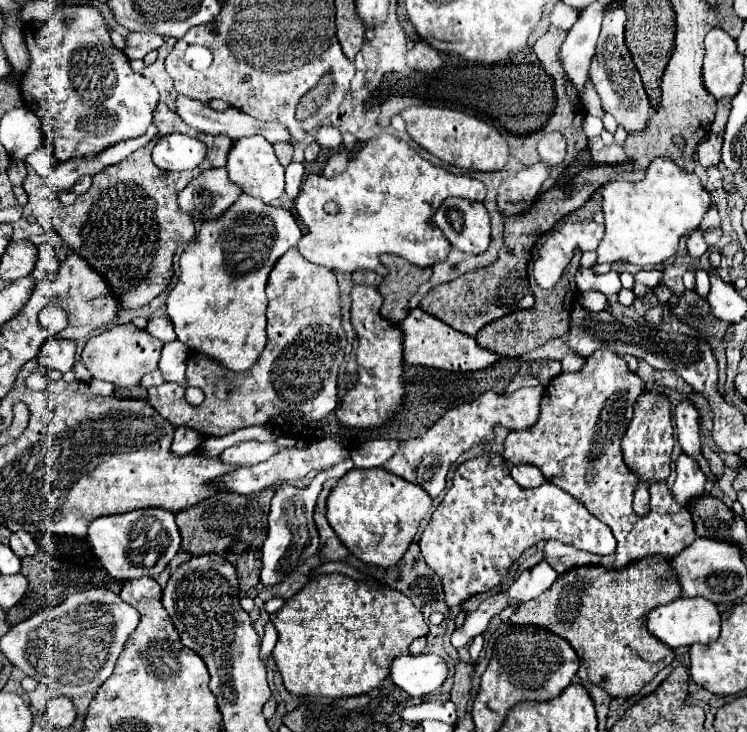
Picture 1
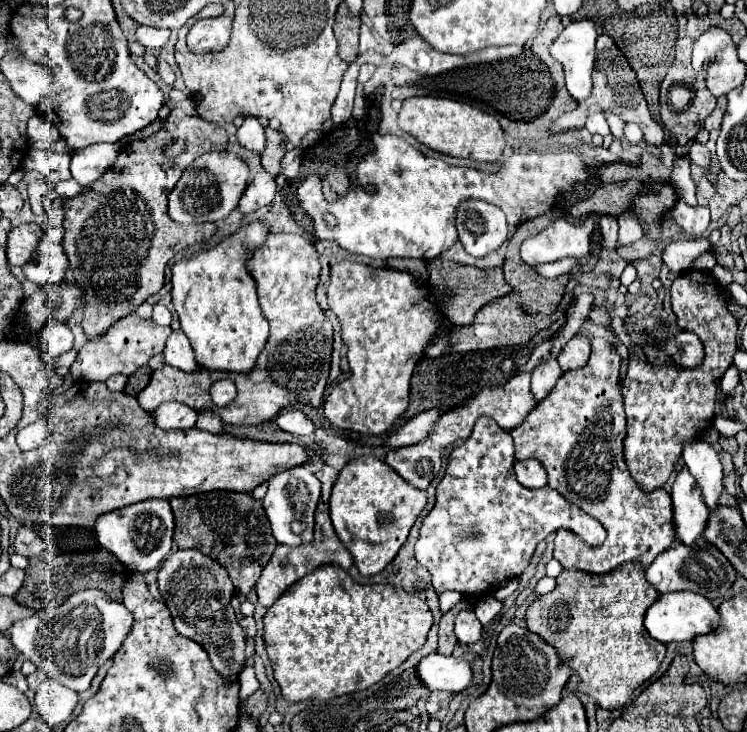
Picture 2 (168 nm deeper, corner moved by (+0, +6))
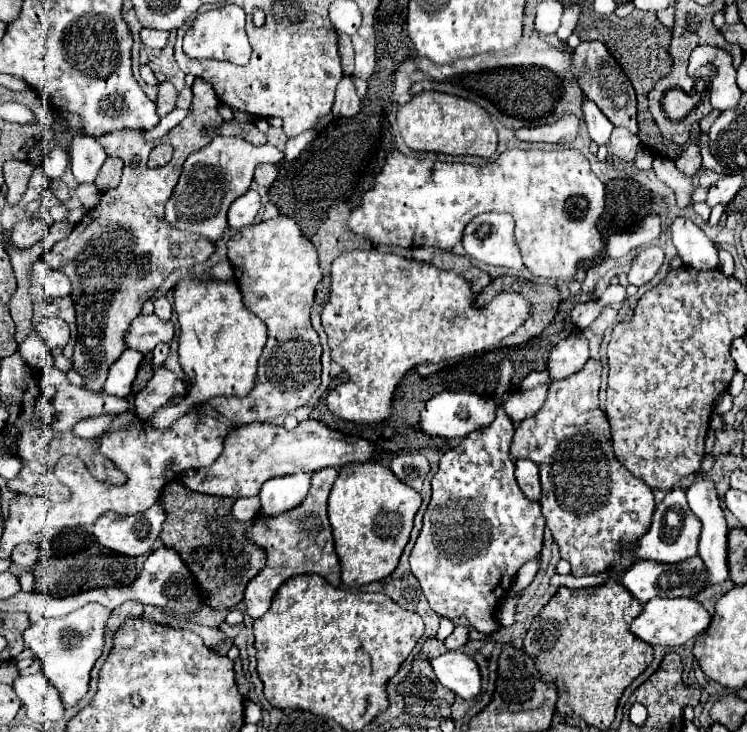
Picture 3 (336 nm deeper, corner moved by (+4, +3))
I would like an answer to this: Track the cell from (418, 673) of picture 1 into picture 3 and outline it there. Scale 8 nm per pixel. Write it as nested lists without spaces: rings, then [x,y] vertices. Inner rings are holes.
[[[446,652],[432,662],[438,682],[464,700],[472,700],[480,692],[480,672],[472,656],[464,652]]]

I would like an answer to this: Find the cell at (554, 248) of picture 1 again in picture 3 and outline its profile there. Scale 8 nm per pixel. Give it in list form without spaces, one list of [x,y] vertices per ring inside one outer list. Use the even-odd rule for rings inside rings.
[[[398,150],[388,154],[382,170],[376,174],[374,188],[362,196],[362,202],[352,208],[348,216],[348,230],[376,246],[400,246],[400,248],[418,248],[434,246],[440,250],[450,250],[462,240],[464,226],[482,212],[508,212],[514,218],[516,246],[520,248],[524,266],[540,278],[572,278],[576,268],[584,260],[596,258],[602,248],[602,236],[596,228],[596,222],[604,210],[604,184],[590,170],[586,156],[580,150],[506,150],[494,162],[482,166],[472,164],[444,164],[422,158],[408,158]],[[572,196],[582,196],[588,200],[586,210],[576,218],[570,214],[566,202]]]

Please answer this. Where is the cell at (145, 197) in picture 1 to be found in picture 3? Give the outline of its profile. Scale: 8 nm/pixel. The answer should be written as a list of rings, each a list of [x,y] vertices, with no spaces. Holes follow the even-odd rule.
[[[196,78],[192,92],[190,114],[160,140],[174,148],[174,156],[166,166],[148,168],[154,144],[142,142],[138,130],[120,130],[102,138],[106,152],[124,162],[122,182],[114,190],[102,192],[100,202],[84,214],[72,234],[56,242],[44,254],[48,266],[64,272],[72,282],[78,326],[72,364],[74,370],[82,374],[88,390],[102,390],[108,368],[120,358],[120,352],[124,352],[124,334],[128,326],[140,314],[142,304],[160,288],[164,278],[176,268],[206,262],[216,250],[214,242],[208,238],[194,232],[178,232],[178,228],[164,220],[164,204],[172,196],[184,160],[188,154],[210,144],[212,138],[218,136],[218,126],[224,124],[212,86]],[[134,158],[138,158],[138,164],[132,164]]]

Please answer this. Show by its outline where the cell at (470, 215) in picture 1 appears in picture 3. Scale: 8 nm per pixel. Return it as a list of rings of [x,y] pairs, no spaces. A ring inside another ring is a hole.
[[[484,212],[472,218],[462,236],[462,246],[468,256],[482,264],[524,268],[518,246],[514,244],[514,220],[508,214]]]

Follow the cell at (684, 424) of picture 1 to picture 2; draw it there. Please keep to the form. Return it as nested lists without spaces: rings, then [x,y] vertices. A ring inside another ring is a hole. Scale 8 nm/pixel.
[[[690,441],[684,445],[682,455],[688,471],[696,479],[696,485],[702,491],[702,499],[708,505],[708,509],[718,507],[718,499],[722,493],[722,463],[718,451],[704,441]]]

